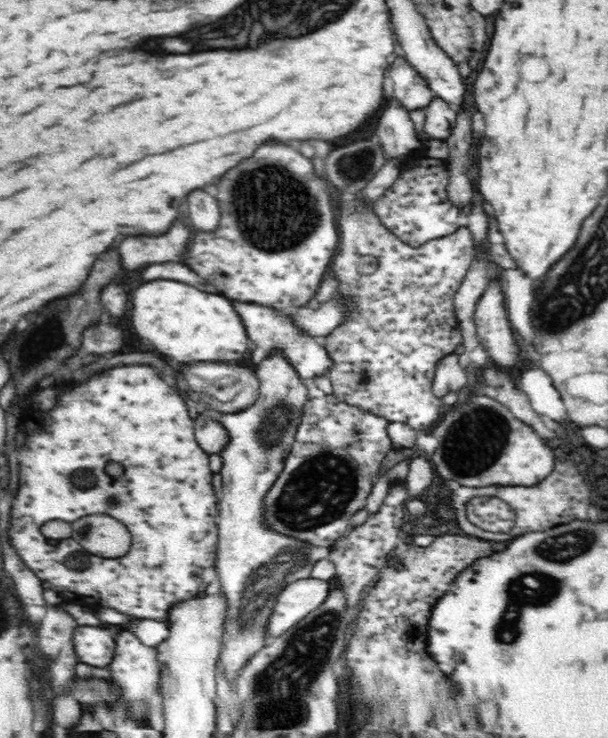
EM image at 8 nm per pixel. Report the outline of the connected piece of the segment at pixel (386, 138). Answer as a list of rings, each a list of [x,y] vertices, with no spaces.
[[[391,97],[380,114],[382,117],[379,118],[375,137],[380,139],[380,143],[382,143],[388,158],[403,160],[412,150],[422,146],[422,143],[418,140],[409,110],[402,103]]]

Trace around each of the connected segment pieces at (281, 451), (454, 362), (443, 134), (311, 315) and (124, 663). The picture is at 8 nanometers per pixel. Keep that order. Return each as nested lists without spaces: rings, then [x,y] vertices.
[[[277,352],[254,369],[259,380],[259,394],[252,406],[235,413],[212,410],[212,414],[216,414],[212,419],[219,422],[228,435],[227,443],[220,450],[222,498],[218,562],[215,563],[220,572],[220,590],[227,595],[223,637],[228,632],[229,641],[227,647],[220,650],[220,658],[225,666],[225,678],[230,683],[234,682],[239,668],[251,654],[262,648],[266,638],[265,624],[278,594],[291,582],[312,577],[314,563],[330,554],[328,547],[310,546],[301,539],[276,534],[261,518],[264,496],[283,469],[301,423],[302,407],[310,397],[306,385],[283,354]]]
[[[452,353],[440,360],[433,376],[433,393],[441,398],[466,386],[466,372],[458,363],[458,355]]]
[[[432,98],[425,106],[426,119],[423,130],[429,138],[446,140],[452,132],[457,121],[457,112],[442,98]]]
[[[333,297],[326,304],[318,306],[316,310],[309,306],[294,307],[286,310],[286,315],[290,315],[298,328],[302,332],[308,332],[312,337],[324,340],[324,336],[330,334],[345,317],[343,316],[343,300]]]
[[[122,630],[118,636],[116,636],[116,656],[114,656],[114,662],[110,666],[113,681],[117,682],[118,686],[122,688],[124,696],[123,700],[130,705],[131,718],[138,720],[144,720],[149,718],[150,706],[152,702],[158,698],[158,684],[161,680],[161,668],[158,662],[157,647],[144,646],[141,640],[138,640],[132,632],[128,630]]]

